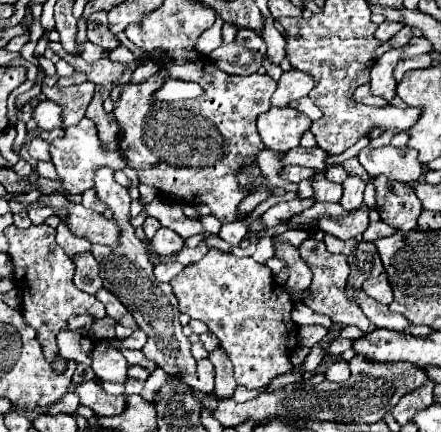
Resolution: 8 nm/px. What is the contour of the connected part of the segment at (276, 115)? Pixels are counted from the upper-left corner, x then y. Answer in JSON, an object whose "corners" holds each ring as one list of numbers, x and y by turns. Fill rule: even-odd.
{"corners":[[270,107,258,117,258,133,262,143,272,151,288,151,296,147,312,121,292,107]]}

